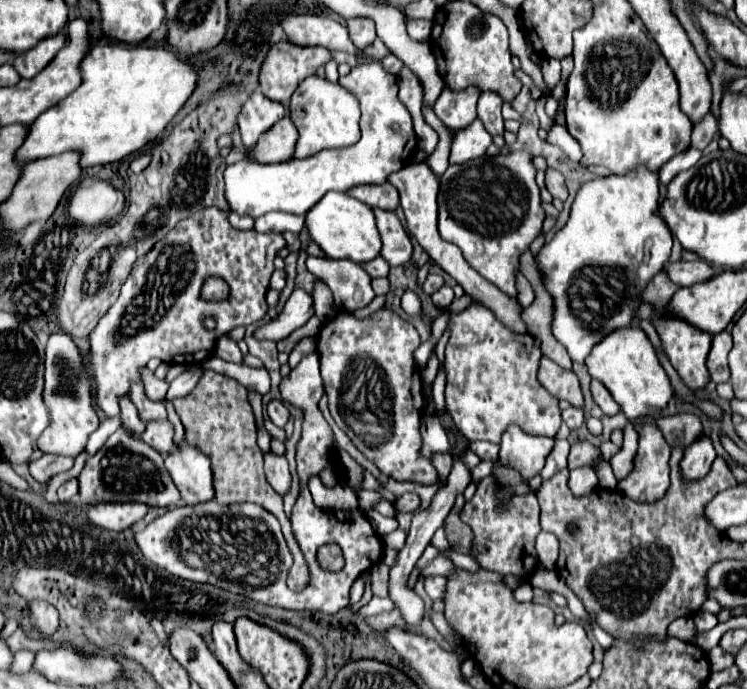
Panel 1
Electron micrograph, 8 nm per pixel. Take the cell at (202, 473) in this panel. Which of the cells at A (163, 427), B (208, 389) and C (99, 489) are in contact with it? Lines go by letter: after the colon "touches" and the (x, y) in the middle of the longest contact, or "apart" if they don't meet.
A: touches (170, 449)
B: touches (197, 449)
C: touches (172, 479)

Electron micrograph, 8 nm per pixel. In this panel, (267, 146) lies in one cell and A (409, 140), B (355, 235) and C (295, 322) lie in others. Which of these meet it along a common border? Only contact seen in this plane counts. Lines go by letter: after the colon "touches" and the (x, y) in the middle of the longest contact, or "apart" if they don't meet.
A: touches (269, 162)
B: apart
C: apart

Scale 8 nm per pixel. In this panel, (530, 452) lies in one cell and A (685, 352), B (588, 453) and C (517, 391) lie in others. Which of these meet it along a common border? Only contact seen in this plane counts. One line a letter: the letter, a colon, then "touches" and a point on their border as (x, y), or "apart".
A: apart
B: apart
C: touches (523, 431)

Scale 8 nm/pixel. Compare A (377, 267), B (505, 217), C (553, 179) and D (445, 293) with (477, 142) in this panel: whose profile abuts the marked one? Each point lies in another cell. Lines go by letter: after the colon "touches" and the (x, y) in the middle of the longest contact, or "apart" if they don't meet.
A: apart
B: touches (466, 161)
C: apart
D: apart

